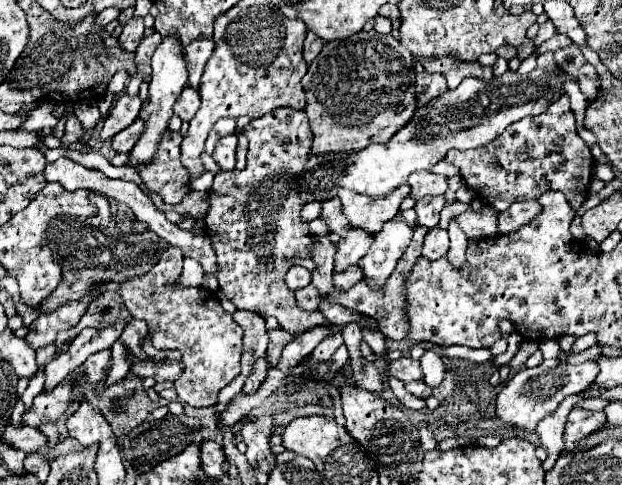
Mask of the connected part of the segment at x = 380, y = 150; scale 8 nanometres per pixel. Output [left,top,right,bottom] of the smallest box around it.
[300,67,564,203]

